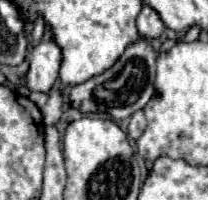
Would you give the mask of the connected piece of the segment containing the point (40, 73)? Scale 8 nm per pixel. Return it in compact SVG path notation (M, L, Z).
M47 30L41 44L35 46L29 56L27 88L35 92L49 92L59 76L59 64L61 64L61 50L53 42L51 32Z

